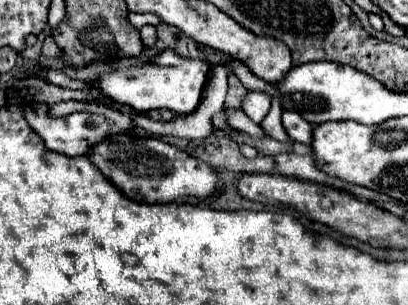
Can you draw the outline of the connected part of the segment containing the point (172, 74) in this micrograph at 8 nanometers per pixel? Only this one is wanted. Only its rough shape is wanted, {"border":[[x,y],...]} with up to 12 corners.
{"border":[[164,51],[98,79],[136,111],[196,111],[210,67]]}

